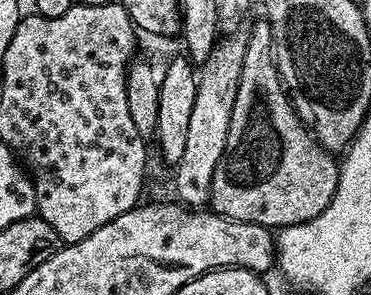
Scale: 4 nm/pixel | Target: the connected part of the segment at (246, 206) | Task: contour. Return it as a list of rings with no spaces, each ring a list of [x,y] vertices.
[[[260,19],[252,29],[249,29],[247,39],[247,50],[245,51],[245,63],[241,67],[241,79],[237,87],[237,99],[233,103],[233,119],[229,123],[229,139],[225,143],[225,152],[221,155],[221,163],[217,163],[217,171],[213,171],[213,183],[211,184],[210,208],[221,217],[231,217],[235,221],[248,221],[258,225],[268,227],[284,227],[287,225],[301,224],[325,211],[337,191],[339,182],[340,162],[335,161],[330,152],[319,144],[315,134],[308,126],[303,124],[303,120],[295,112],[295,107],[291,103],[291,98],[286,89],[283,88],[283,81],[279,78],[279,68],[276,67],[274,60],[269,59],[269,42],[271,41],[271,26],[266,20]]]

